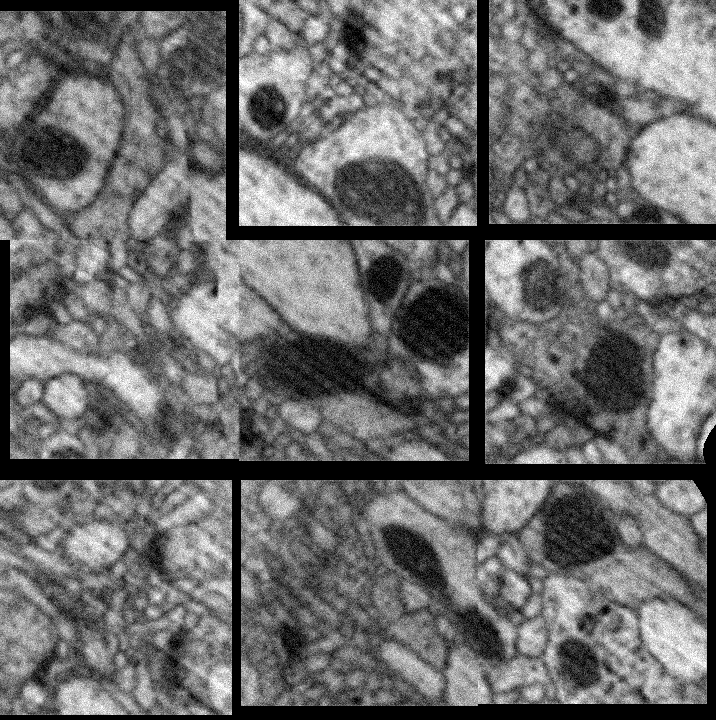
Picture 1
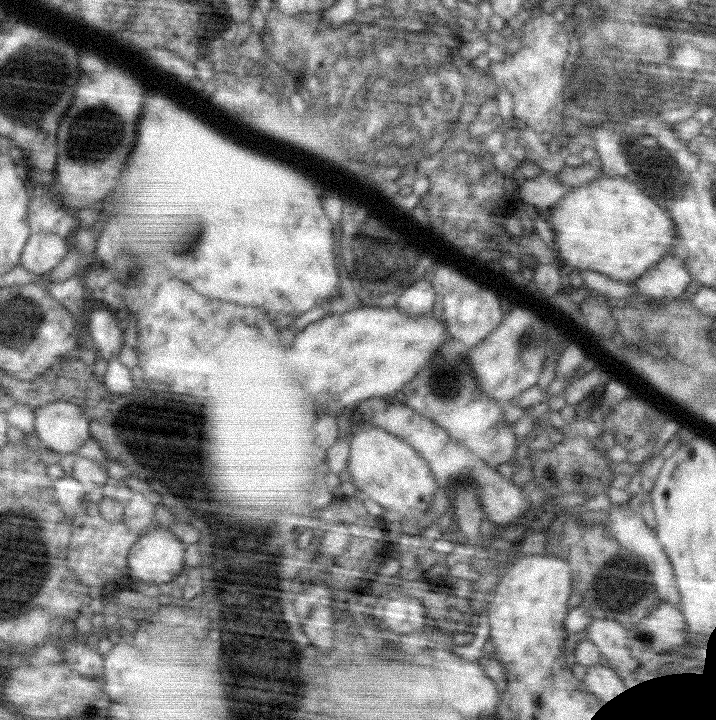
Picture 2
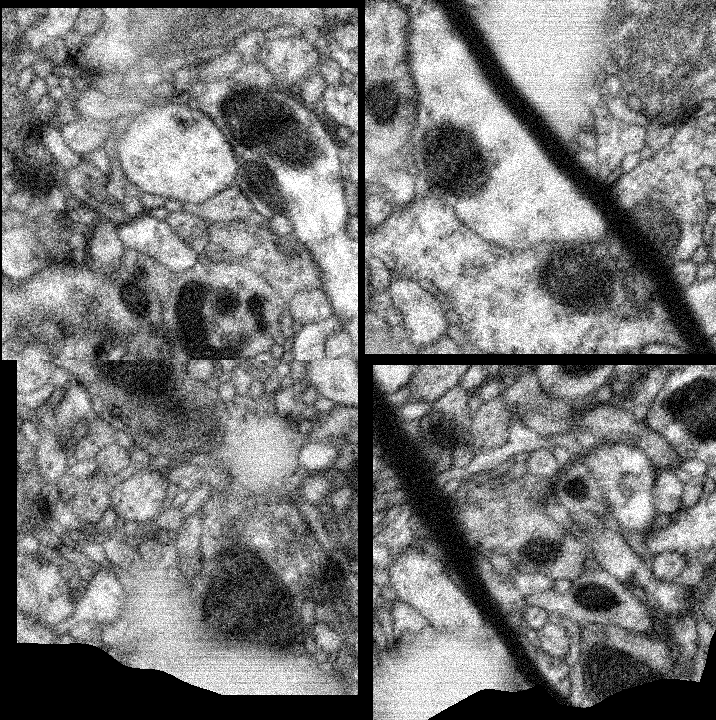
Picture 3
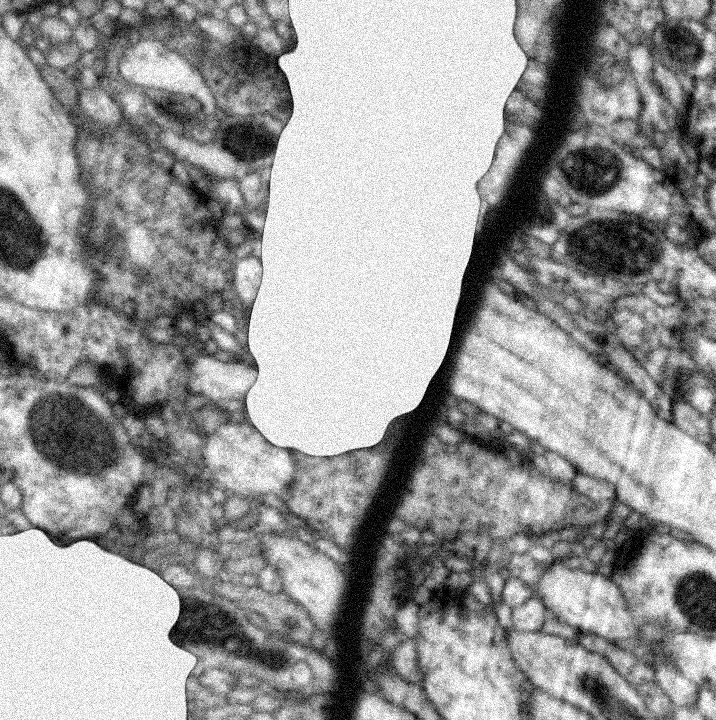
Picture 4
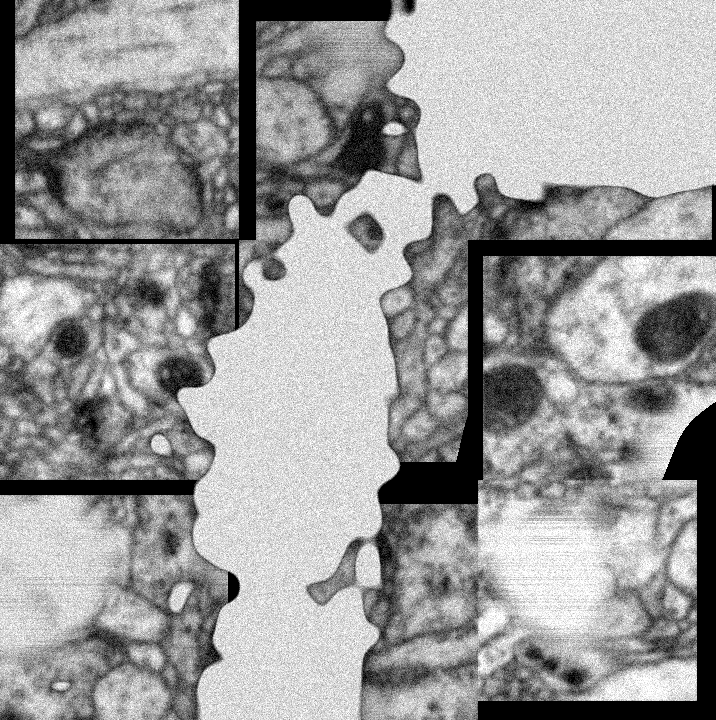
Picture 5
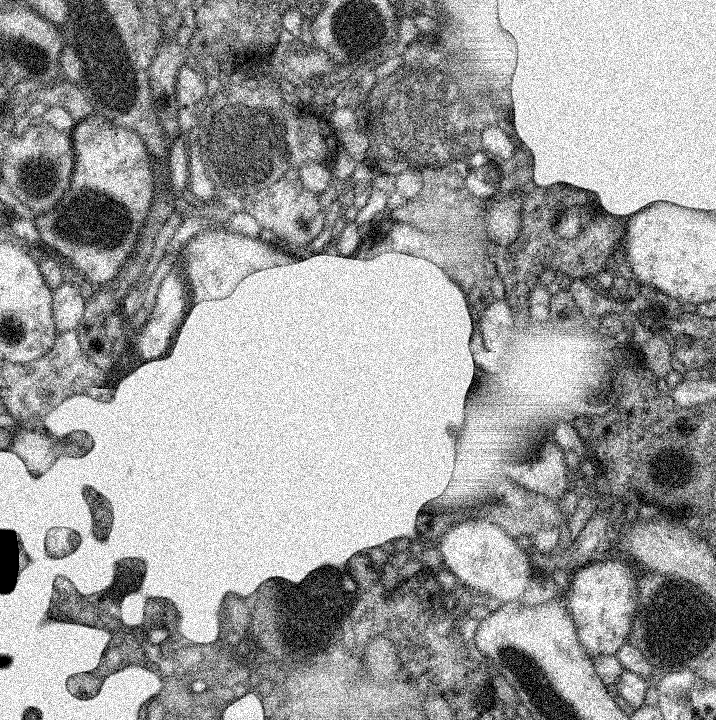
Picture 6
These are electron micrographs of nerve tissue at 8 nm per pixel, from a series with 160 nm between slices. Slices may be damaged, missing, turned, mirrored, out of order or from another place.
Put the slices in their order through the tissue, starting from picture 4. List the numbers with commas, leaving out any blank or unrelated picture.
4, 5, 3, 2, 6, 1

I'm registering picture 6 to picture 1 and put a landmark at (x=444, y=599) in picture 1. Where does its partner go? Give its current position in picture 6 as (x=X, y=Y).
(x=542, y=695)

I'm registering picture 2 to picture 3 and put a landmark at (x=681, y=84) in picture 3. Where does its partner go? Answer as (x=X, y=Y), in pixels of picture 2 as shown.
(x=393, y=158)

